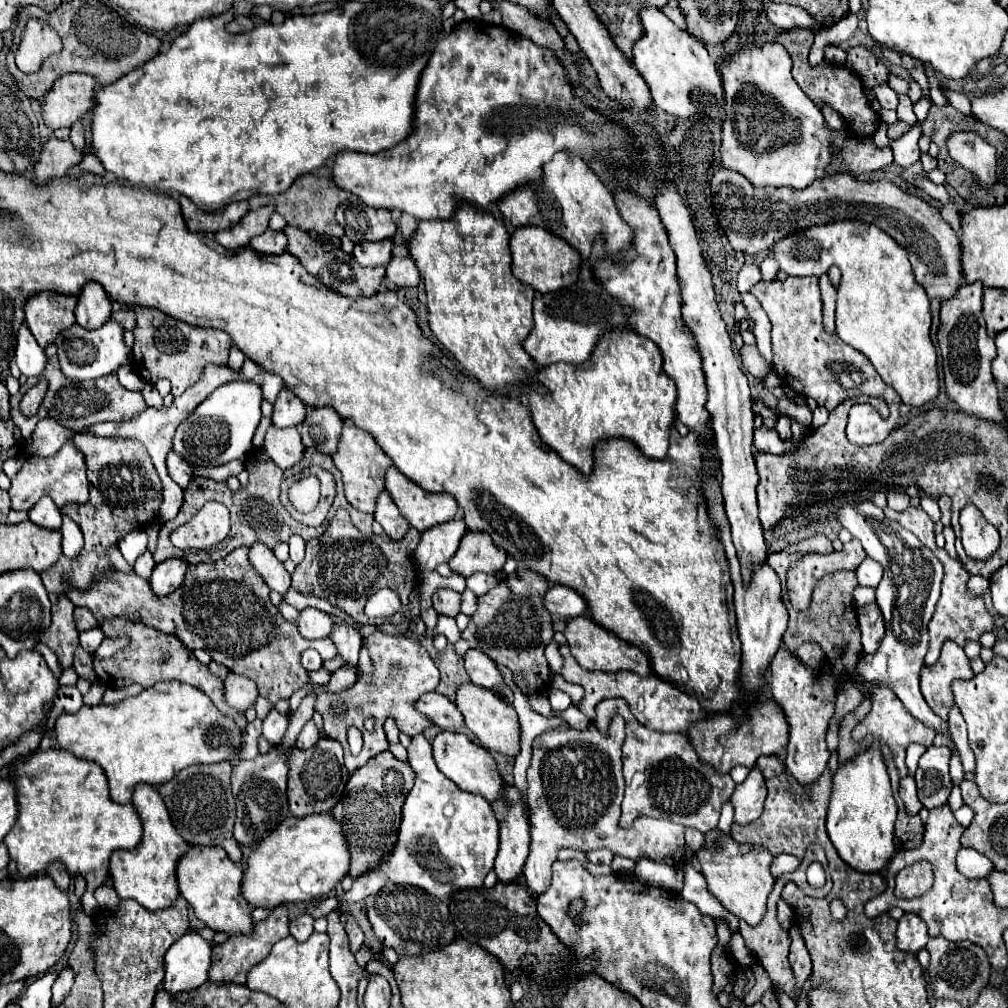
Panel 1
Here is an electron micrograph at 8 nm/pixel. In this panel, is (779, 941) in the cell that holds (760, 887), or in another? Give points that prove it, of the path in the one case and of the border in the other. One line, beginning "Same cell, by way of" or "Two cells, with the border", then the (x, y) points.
Two cells, with the border (739, 920), (744, 920), (753, 926), (760, 923), (762, 917), (766, 914), (767, 900), (774, 888), (775, 880)

